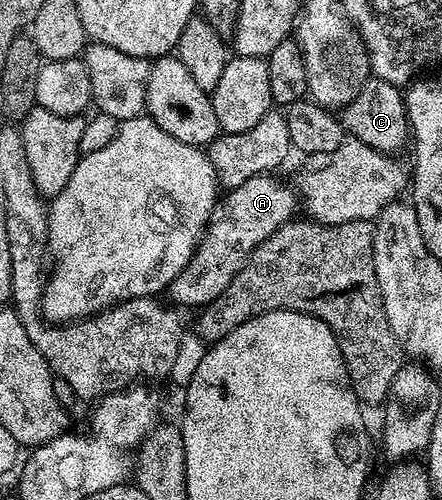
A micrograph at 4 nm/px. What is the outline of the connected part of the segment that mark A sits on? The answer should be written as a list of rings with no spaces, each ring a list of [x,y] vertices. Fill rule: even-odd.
[[[271,173],[249,177],[245,185],[230,188],[216,202],[211,217],[207,220],[207,227],[203,230],[203,238],[195,246],[189,265],[181,269],[179,276],[166,289],[166,298],[176,308],[202,309],[212,303],[229,285],[229,281],[233,281],[233,277],[255,252],[257,245],[277,233],[279,227],[292,222],[294,215],[291,214],[295,207],[297,211],[296,188],[286,187],[281,180],[275,178],[279,177]]]

